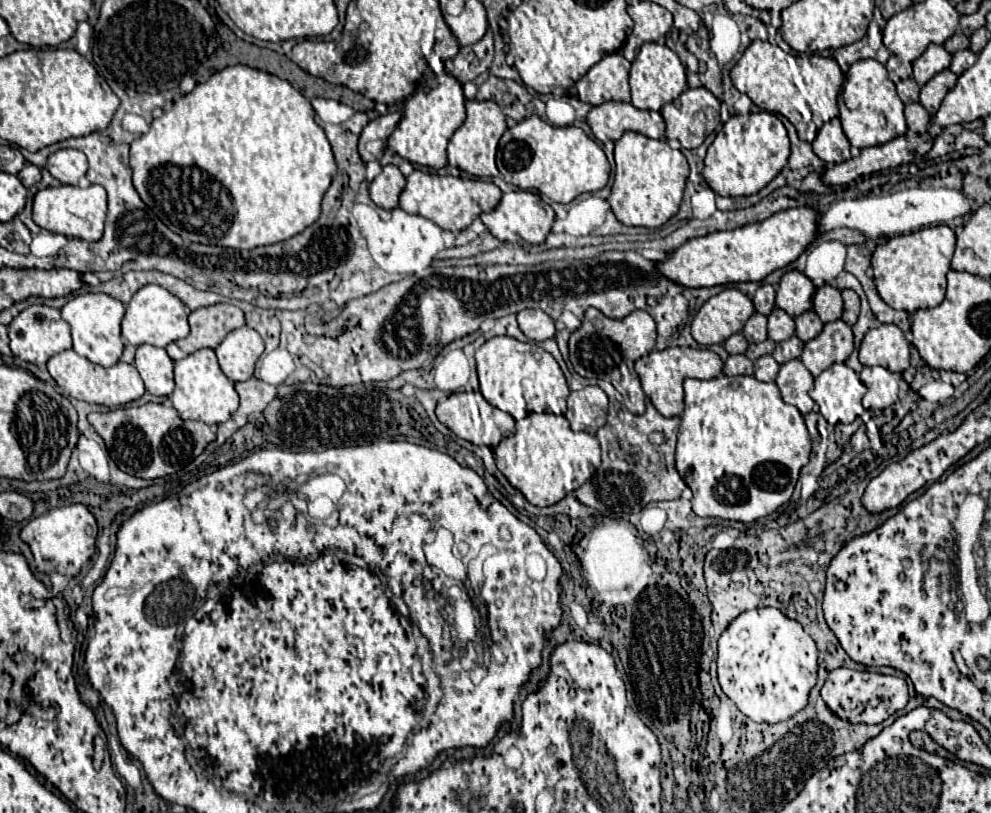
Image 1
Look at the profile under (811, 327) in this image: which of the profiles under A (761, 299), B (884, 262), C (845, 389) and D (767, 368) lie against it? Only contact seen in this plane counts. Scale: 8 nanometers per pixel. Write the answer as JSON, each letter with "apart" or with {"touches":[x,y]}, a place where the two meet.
{"A":"apart","B":"apart","C":"apart","D":"apart"}

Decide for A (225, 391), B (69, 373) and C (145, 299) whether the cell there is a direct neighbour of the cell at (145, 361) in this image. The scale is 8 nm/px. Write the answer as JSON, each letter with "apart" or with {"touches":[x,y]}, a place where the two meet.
{"A":{"touches":[173,379]},"B":{"touches":[140,377]},"C":{"touches":[150,344]}}

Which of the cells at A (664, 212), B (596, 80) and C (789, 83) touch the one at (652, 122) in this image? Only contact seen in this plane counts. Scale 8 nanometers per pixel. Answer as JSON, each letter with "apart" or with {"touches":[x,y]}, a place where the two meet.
{"A":{"touches":[640,134]},"B":{"touches":[611,100]},"C":"apart"}

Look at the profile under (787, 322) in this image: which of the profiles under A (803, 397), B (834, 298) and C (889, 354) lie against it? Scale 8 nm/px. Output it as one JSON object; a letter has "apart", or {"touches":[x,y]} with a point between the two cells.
{"A":"apart","B":"apart","C":"apart"}

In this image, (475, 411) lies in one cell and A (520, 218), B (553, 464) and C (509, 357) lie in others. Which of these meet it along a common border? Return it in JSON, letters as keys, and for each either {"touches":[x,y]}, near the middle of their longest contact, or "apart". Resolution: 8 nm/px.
{"A":"apart","B":{"touches":[507,436]},"C":{"touches":[496,406]}}

